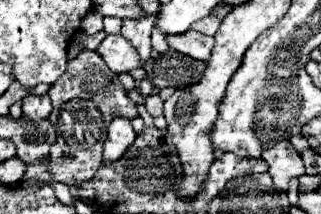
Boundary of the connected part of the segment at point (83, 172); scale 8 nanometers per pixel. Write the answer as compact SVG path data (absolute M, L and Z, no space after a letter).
M83 50L77 58L69 60L65 74L49 88L47 94L53 104L47 120L53 122L53 128L57 130L57 142L53 142L49 170L55 180L65 184L90 180L97 172L101 146L105 144L111 118L117 114L135 118L137 108L127 98L127 90L119 82L117 74L113 74L113 70L105 66L105 60L93 50Z

